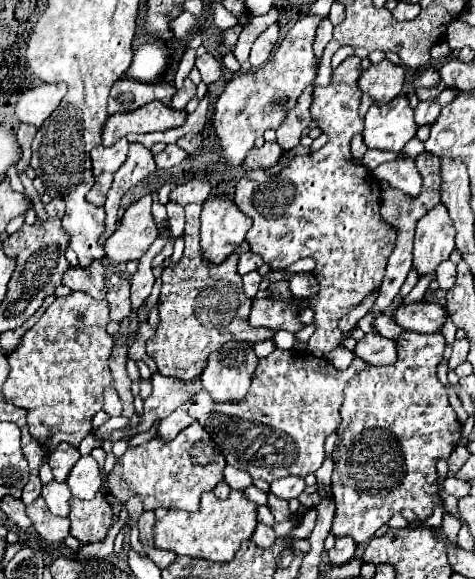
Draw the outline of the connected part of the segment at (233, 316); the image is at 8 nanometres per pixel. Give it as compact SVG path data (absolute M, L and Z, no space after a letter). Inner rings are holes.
M186 205L184 209L186 209L186 229L184 229L186 249L184 249L184 257L182 257L180 263L168 265L162 271L162 293L160 293L160 307L158 307L160 323L156 327L154 337L148 339L146 351L156 361L158 371L162 375L178 377L182 381L194 381L206 369L206 357L214 349L220 349L228 341L248 341L248 343L266 341L266 339L272 339L274 333L270 333L268 329L254 329L254 327L248 325L252 299L245 295L242 277L236 271L238 255L232 253L220 265L204 261L204 255L202 255L202 249L200 249L200 229L198 229L202 207L200 205Z

